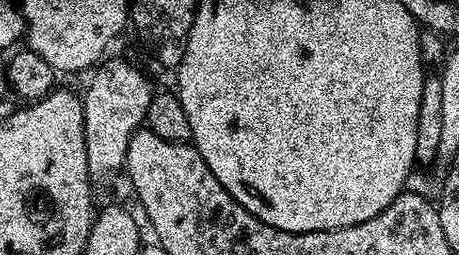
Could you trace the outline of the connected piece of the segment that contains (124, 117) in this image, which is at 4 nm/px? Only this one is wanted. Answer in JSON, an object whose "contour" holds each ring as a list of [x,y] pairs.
{"contour":[[[104,60],[95,67],[91,82],[82,94],[84,104],[84,139],[86,140],[86,164],[88,180],[93,187],[108,186],[116,178],[116,173],[124,170],[126,152],[130,148],[130,140],[137,130],[145,125],[148,111],[154,106],[154,89],[148,78],[140,70],[135,70],[128,62],[108,62]]]}

